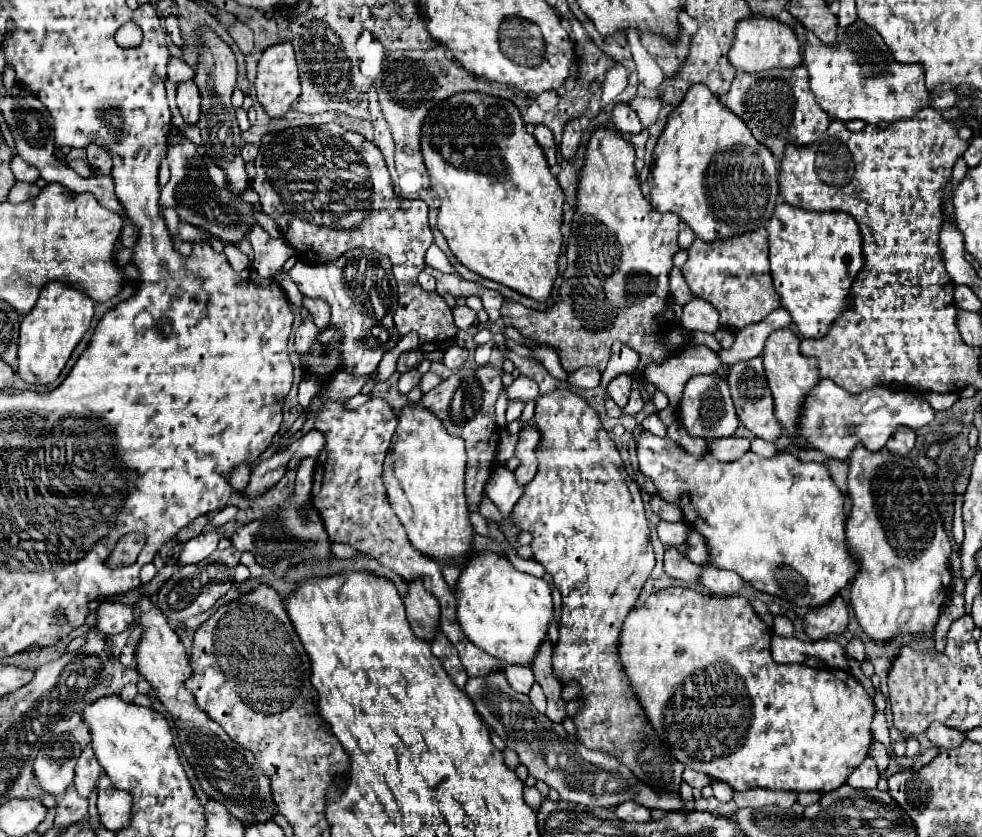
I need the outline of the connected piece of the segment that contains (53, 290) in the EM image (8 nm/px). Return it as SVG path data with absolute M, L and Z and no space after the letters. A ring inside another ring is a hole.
M50 282L42 288L34 310L30 310L20 322L18 340L18 374L28 384L50 384L66 366L72 350L90 328L94 316L94 300L84 292L64 286L62 282Z

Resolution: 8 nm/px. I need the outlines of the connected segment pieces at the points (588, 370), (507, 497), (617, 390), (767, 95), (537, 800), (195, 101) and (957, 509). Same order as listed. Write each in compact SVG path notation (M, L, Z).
M582 366L576 372L568 374L568 384L582 390L592 390L600 384L600 372L592 366Z
M500 464L492 474L490 480L486 482L486 494L490 496L490 500L496 504L498 512L502 514L502 518L506 520L506 516L510 516L514 504L518 502L518 498L522 496L522 486L518 486L514 482L514 474L510 470L504 468L504 464Z
M620 374L616 376L610 386L608 386L608 394L612 396L612 400L624 408L626 402L628 402L628 396L630 396L630 388L632 388L632 376L630 374Z
M804 66L792 70L768 70L768 72L738 72L726 98L726 106L740 116L754 138L768 146L774 154L782 156L786 144L810 146L830 126L830 116L818 108L814 94L808 86L808 72Z
M524 788L524 802L526 802L534 812L538 812L538 808L540 808L540 804L542 804L542 798L546 798L546 796L542 796L536 788Z
M192 80L180 82L176 88L176 106L188 124L196 124L200 116L200 94Z
M959 495L955 499L953 525L952 525L953 538L955 542L960 545L964 541L964 526L963 526L963 518L962 518L963 502L964 502L963 495Z

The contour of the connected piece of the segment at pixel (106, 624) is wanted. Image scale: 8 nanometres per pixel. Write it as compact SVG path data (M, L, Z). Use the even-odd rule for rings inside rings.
M104 602L96 610L96 632L100 634L118 634L128 624L132 624L134 614L130 606L118 602Z

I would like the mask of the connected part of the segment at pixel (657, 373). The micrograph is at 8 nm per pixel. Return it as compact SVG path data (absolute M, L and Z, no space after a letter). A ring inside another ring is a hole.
M688 346L670 354L660 364L648 364L638 378L638 384L650 382L660 388L668 398L670 406L678 408L686 382L696 374L720 374L726 376L722 362L716 352L706 346Z

